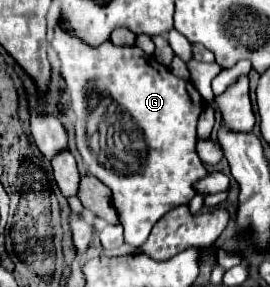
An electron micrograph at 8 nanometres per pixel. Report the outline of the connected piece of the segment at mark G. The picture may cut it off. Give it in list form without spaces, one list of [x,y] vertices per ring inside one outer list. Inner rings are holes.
[[[61,19],[55,23],[55,47],[77,117],[77,149],[89,171],[99,173],[97,177],[111,189],[113,207],[125,227],[125,243],[141,247],[151,227],[173,207],[187,205],[197,193],[193,185],[209,175],[195,145],[195,127],[205,103],[191,81],[175,77],[139,47],[117,47],[111,41],[96,47],[87,45],[65,31]],[[91,93],[101,93],[103,101],[91,101]],[[103,103],[109,103],[105,115]],[[117,109],[129,117],[115,117]]]

